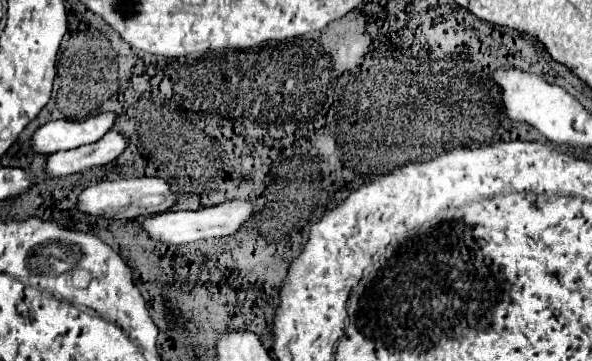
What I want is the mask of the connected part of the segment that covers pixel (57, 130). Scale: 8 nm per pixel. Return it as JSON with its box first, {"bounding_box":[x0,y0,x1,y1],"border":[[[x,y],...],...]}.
{"bounding_box":[33,112,117,154],"border":[[[101,112],[85,120],[55,120],[47,122],[33,134],[33,148],[39,154],[55,154],[83,144],[97,142],[117,120],[115,112]]]}

